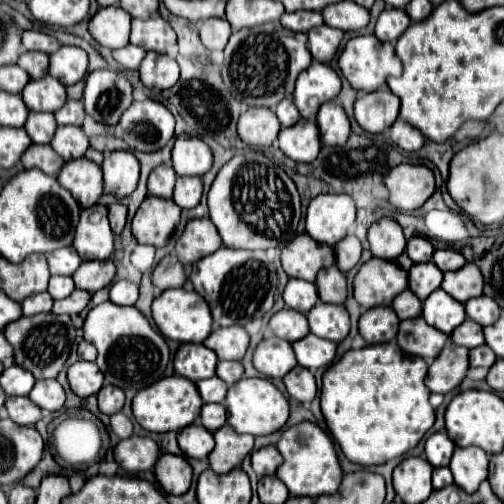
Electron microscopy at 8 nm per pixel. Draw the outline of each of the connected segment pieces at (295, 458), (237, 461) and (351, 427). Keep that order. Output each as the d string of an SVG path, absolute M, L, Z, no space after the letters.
M312 422L296 424L282 434L276 448L280 450L280 454L284 458L276 476L288 486L292 496L318 498L322 494L334 494L338 490L340 480L342 480L342 468L336 458L334 442L322 428L318 428Z
M228 424L214 432L216 448L210 452L208 462L210 468L218 474L226 474L242 464L246 454L250 454L254 446L252 434L236 434Z
M394 340L388 344L366 346L362 350L348 350L338 362L328 366L328 370L322 376L320 390L322 414L332 438L338 442L340 450L350 462L362 466L384 464L392 458L406 454L422 440L422 436L434 424L434 408L428 402L430 390L426 390L424 384L426 372L428 372L426 362L418 356L404 354Z

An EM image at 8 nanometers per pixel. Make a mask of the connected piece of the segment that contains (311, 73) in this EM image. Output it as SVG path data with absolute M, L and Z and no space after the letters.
M312 62L308 70L300 74L296 80L296 90L294 90L294 104L300 110L300 116L306 120L314 120L318 114L318 108L334 100L340 94L342 82L338 74L328 66L320 62Z

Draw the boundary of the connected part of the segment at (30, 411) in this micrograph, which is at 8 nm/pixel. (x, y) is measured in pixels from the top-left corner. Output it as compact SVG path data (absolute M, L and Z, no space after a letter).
M10 396L10 398L6 398L6 410L8 410L10 418L16 424L22 424L22 426L36 424L42 418L40 408L34 402L30 402L28 396Z

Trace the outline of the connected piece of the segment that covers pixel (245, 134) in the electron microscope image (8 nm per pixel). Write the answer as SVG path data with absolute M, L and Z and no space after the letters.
M248 108L240 114L238 136L252 146L272 146L280 132L280 122L270 108Z

